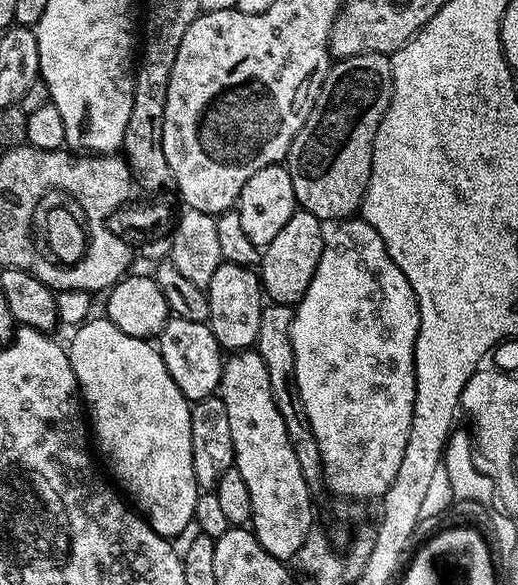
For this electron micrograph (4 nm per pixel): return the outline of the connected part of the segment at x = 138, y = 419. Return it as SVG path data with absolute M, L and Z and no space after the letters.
M93 317L81 323L72 332L73 340L67 343L71 369L87 408L96 450L97 447L101 450L110 473L117 478L116 486L128 496L151 530L165 539L176 540L176 535L183 534L191 527L199 494L195 469L191 465L190 400L185 399L179 385L171 381L171 373L167 373L167 365L163 365L160 351L150 340L131 337L108 317L100 318Z

